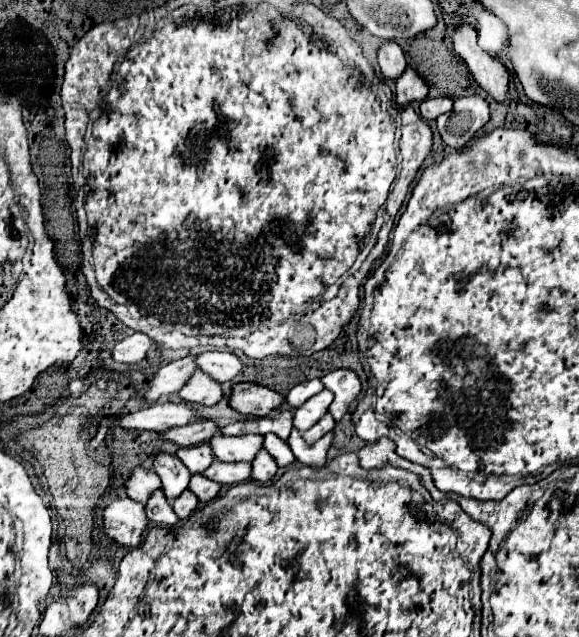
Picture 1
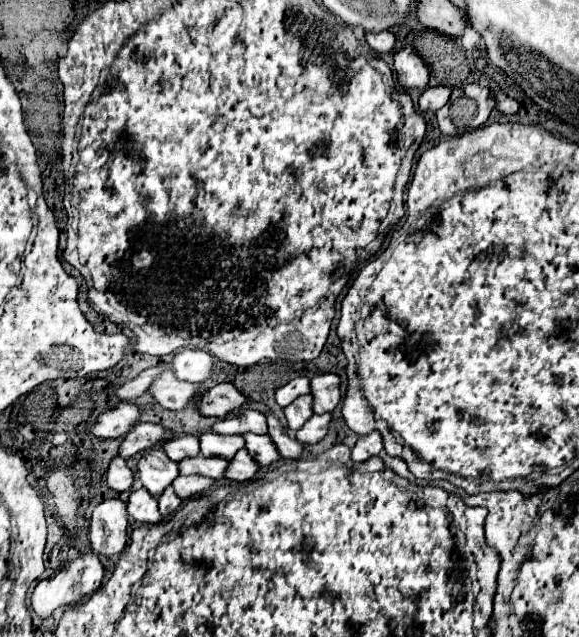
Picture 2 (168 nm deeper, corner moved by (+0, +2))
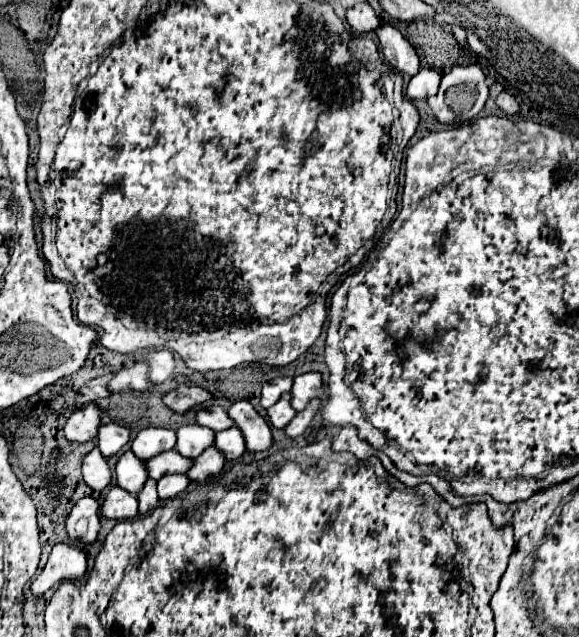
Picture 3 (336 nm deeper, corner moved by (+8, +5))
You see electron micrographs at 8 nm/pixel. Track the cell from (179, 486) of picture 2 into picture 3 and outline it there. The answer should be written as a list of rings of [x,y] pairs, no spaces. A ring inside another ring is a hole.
[[[171,474],[171,476],[163,476],[157,482],[157,490],[159,490],[159,498],[161,500],[169,500],[179,496],[183,490],[187,490],[187,486],[191,484],[191,480],[187,480],[187,474]]]

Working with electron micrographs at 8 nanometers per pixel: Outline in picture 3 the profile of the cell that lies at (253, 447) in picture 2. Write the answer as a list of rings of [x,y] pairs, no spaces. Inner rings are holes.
[[[235,426],[229,428],[229,430],[217,432],[215,446],[227,456],[227,460],[237,460],[237,458],[241,458],[247,452],[247,448],[243,444],[243,434]]]

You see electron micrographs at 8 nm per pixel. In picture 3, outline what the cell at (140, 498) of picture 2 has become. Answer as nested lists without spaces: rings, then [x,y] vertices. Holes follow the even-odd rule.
[[[115,486],[103,506],[101,506],[103,516],[107,518],[117,518],[117,520],[125,520],[125,518],[135,518],[139,516],[139,502],[135,500],[135,496],[131,496],[129,492],[123,492],[123,488]]]

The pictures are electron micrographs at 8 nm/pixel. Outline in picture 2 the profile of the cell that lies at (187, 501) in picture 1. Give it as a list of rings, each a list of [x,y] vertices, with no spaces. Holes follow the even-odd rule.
[[[171,485],[169,487],[165,487],[165,491],[159,495],[159,513],[163,515],[163,517],[167,517],[167,515],[171,515],[179,505],[181,505],[181,501],[179,501],[179,497],[175,495],[175,491],[171,491]]]

